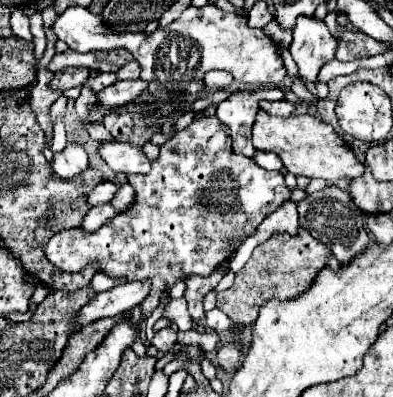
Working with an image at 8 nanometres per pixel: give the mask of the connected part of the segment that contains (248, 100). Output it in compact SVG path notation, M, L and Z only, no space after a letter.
M273 87L271 89L260 90L260 92L234 92L228 100L224 100L216 108L216 118L226 124L230 130L232 138L232 150L242 156L252 156L254 146L252 146L252 124L258 114L258 102L273 96L273 101L284 99L281 89Z

